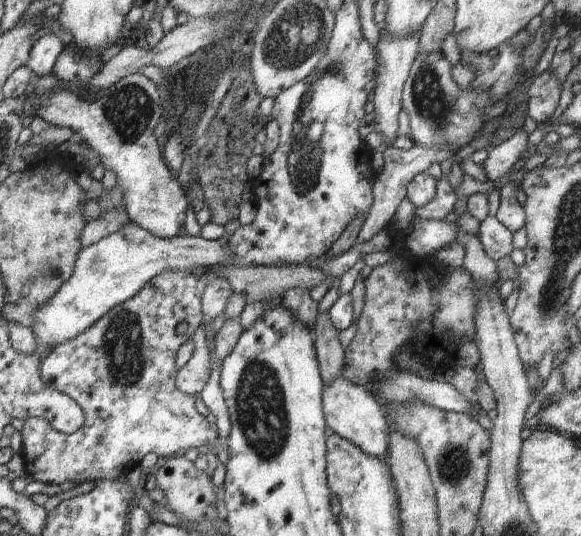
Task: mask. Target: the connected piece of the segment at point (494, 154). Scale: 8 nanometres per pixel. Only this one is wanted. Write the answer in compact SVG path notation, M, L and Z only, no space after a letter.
M520 130L501 144L488 147L488 150L489 156L481 166L487 179L496 182L504 177L520 158L527 156L532 148L526 132Z

